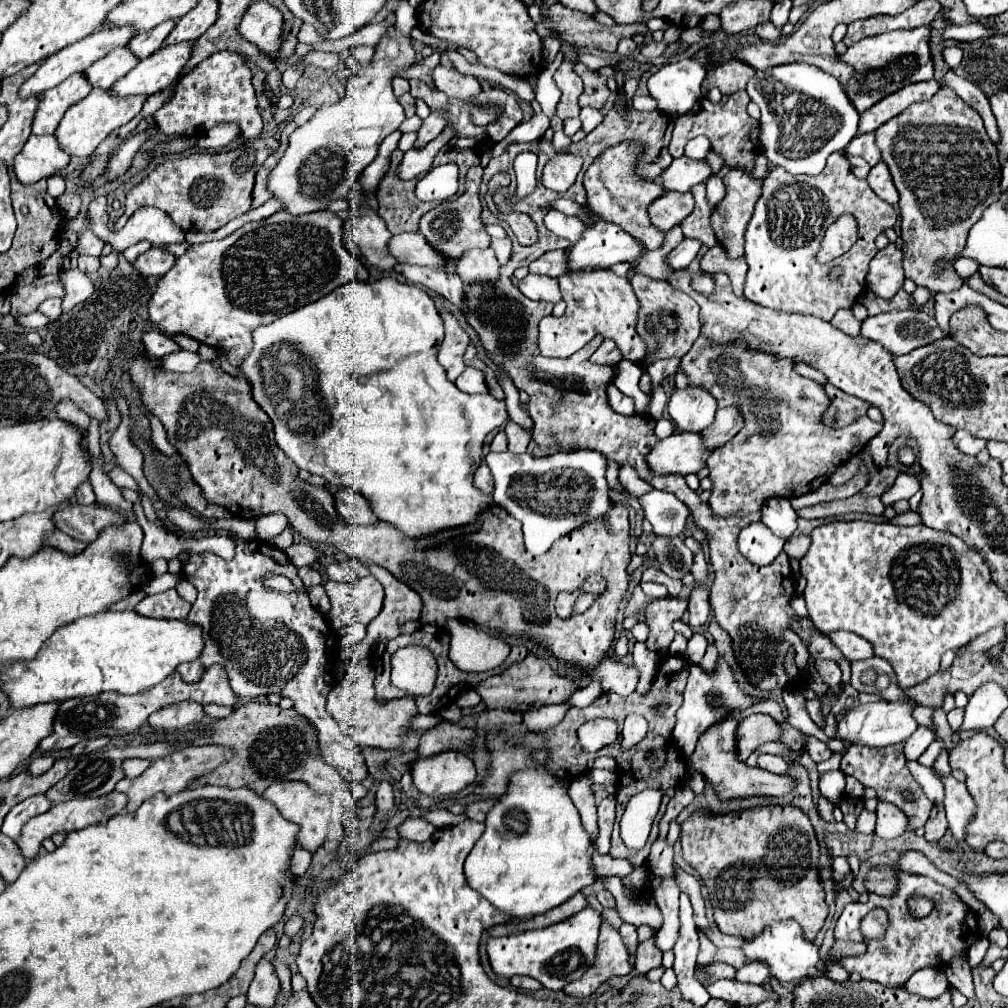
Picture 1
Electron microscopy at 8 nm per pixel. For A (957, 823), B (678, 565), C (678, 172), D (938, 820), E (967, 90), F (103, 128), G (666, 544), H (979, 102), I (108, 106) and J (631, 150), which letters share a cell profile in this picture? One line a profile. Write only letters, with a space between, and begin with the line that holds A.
A
B G
C
D
E H
F I
J

